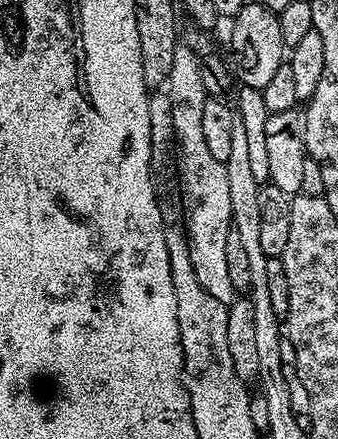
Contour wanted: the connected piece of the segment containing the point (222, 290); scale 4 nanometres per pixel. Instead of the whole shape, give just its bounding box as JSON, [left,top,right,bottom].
[164,44,240,307]

